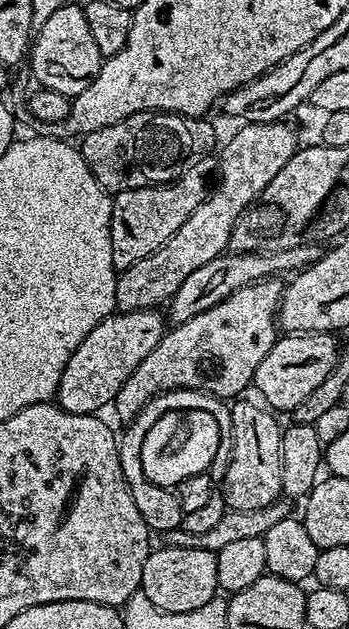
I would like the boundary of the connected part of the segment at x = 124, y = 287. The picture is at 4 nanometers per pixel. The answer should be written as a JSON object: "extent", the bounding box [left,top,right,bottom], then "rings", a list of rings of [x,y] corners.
{"extent":[115,122,299,311],"rings":[[[246,122],[229,138],[229,143],[222,145],[221,179],[217,187],[212,187],[211,193],[204,202],[187,216],[187,220],[151,256],[143,256],[143,260],[135,260],[127,269],[117,276],[115,300],[118,311],[151,310],[161,308],[169,299],[179,292],[179,284],[191,276],[203,264],[211,264],[220,254],[230,249],[232,230],[240,216],[250,206],[257,202],[261,193],[275,176],[279,175],[294,153],[299,149],[297,134],[291,127],[280,122]]]}

